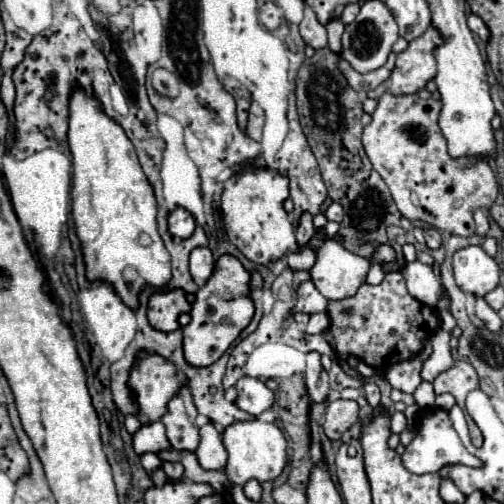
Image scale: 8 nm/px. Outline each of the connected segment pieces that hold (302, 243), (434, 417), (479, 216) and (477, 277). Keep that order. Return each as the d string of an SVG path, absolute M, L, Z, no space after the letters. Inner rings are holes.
M311 215L301 217L301 223L297 227L297 245L299 245L299 249L305 249L309 245L309 241L313 239L313 235L315 235L315 229L313 229L311 221L313 221Z
M429 409L421 415L419 423L417 423L417 431L415 431L415 437L413 441L407 445L405 453L401 455L403 459L403 465L415 473L415 475L423 475L426 472L439 473L441 467L447 467L447 465L467 465L467 467L481 467L481 461L475 457L475 455L469 455L467 449L463 447L459 435L455 433L451 421L449 421L449 415L445 409Z
M475 209L475 211L473 211L473 217L475 217L477 233L479 233L479 235L487 235L487 231L489 231L489 219L487 219L487 211L485 211L485 209Z
M467 245L453 255L455 281L465 293L487 295L499 285L499 265L481 245Z

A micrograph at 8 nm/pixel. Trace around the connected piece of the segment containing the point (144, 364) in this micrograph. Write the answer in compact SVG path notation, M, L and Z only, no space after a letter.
M139 355L137 371L129 377L133 391L137 391L137 403L141 403L141 415L149 421L161 419L169 399L179 391L179 377L161 355Z

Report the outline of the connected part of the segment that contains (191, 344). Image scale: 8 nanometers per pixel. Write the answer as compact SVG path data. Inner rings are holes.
M221 255L215 261L211 279L197 291L197 299L191 309L191 323L183 327L183 349L185 359L193 367L213 365L229 345L241 335L251 323L255 305L251 299L251 275L243 263L233 255Z

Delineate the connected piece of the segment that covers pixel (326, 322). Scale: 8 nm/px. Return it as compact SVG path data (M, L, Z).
M315 313L315 315L311 315L305 331L307 333L323 333L329 325L331 325L331 319L327 313Z

